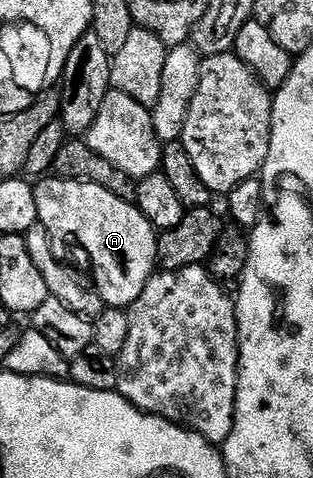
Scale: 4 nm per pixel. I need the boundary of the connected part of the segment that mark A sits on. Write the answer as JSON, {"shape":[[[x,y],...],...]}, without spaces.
{"shape":[[[43,177],[34,184],[34,189],[39,223],[52,236],[68,235],[79,242],[80,249],[87,254],[87,259],[91,262],[91,271],[95,274],[93,286],[104,304],[109,307],[130,308],[131,304],[137,301],[137,297],[141,297],[148,279],[157,271],[159,240],[155,226],[139,212],[134,202],[109,193],[109,189],[101,185],[82,183],[76,179]]]}

